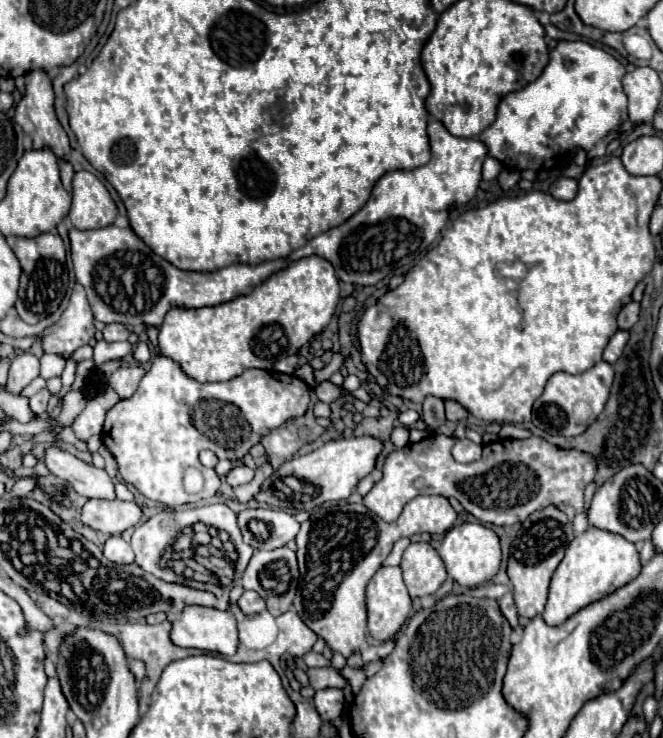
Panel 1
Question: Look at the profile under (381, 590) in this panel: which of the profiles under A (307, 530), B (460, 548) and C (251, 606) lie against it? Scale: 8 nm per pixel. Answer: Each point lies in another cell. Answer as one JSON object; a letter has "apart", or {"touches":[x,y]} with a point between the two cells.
{"A":{"touches":[365,603]},"B":"apart","C":"apart"}

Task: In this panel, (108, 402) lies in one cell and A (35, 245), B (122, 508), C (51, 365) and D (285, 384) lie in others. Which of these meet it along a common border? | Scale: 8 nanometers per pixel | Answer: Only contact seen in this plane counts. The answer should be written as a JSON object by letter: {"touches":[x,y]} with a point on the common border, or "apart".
{"A":"apart","B":"apart","C":"apart","D":{"touches":[106,414]}}

